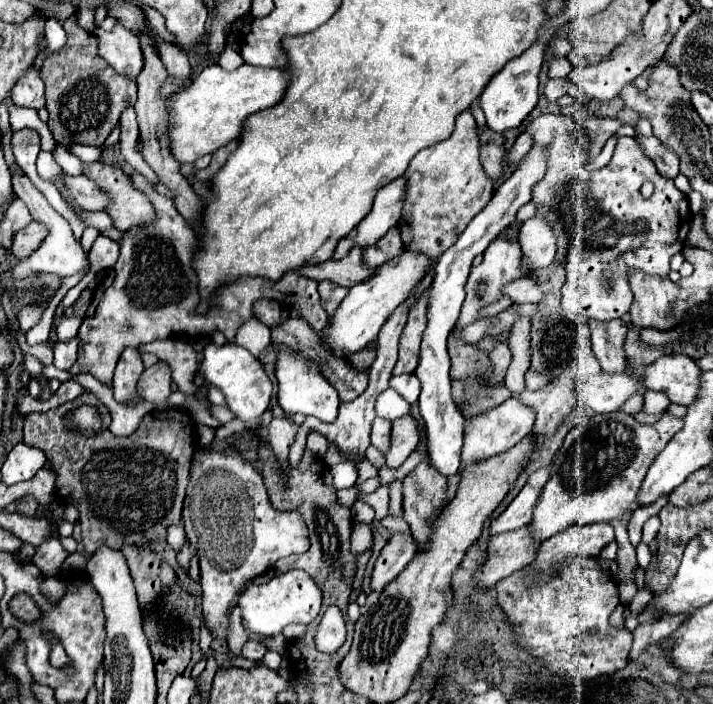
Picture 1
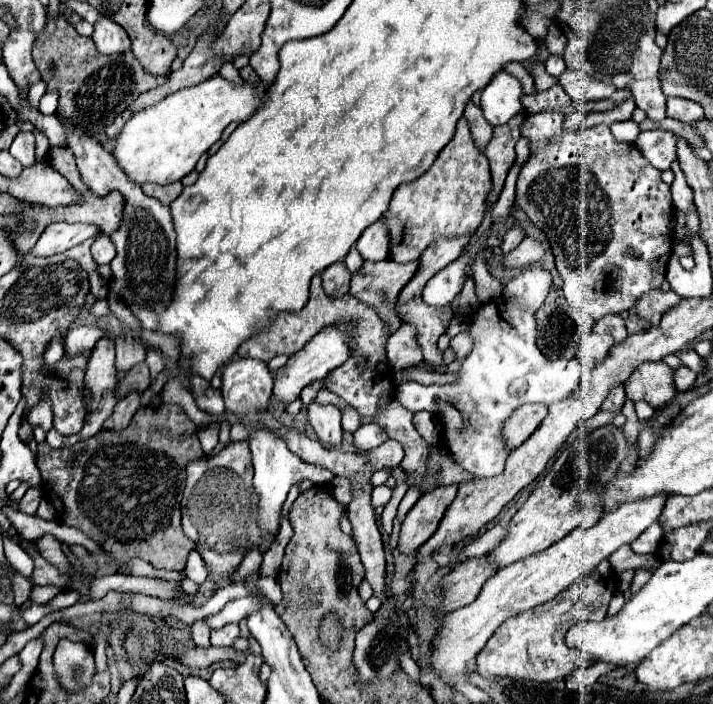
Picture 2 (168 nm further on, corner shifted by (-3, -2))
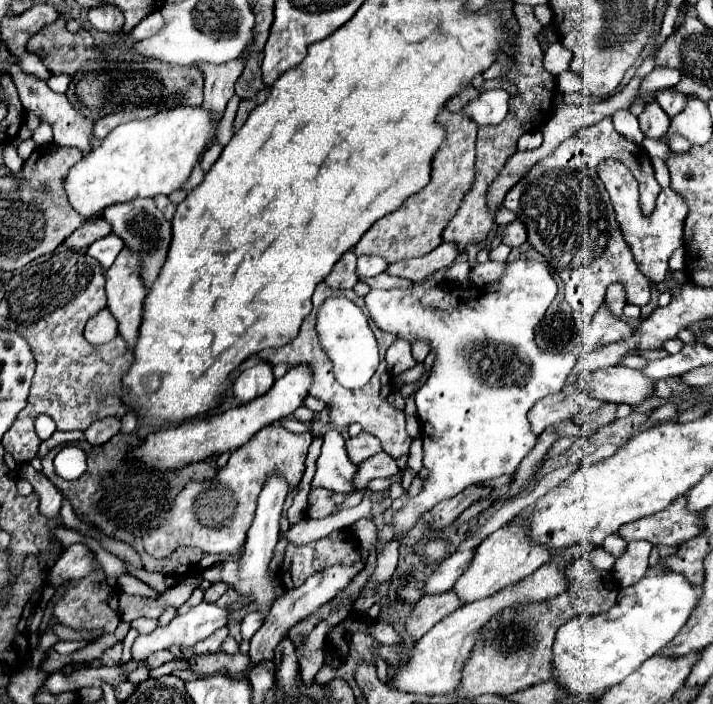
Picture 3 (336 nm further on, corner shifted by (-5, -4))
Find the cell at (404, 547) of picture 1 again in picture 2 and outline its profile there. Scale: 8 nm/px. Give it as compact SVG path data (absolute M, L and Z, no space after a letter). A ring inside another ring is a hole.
M439 486L435 492L427 492L419 498L419 502L411 508L401 524L399 550L403 554L415 554L415 550L435 534L455 494L457 486Z

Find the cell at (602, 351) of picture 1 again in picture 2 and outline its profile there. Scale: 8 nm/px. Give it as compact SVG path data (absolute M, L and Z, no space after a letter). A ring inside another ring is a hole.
M615 386L613 392L607 394L607 398L603 400L601 404L601 410L605 412L613 412L613 414L619 414L621 408L625 404L625 392L623 392L623 386Z

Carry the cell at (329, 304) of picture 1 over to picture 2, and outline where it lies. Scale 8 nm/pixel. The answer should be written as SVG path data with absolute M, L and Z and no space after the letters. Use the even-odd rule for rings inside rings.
M335 262L321 274L327 296L343 296L349 292L349 270L345 262Z

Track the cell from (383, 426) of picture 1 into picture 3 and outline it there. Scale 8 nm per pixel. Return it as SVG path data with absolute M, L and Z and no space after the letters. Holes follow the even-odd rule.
M361 432L359 436L347 440L347 454L349 454L351 462L355 462L355 464L367 460L369 456L377 454L379 450L381 450L379 438L371 436L371 434L367 434L367 432Z

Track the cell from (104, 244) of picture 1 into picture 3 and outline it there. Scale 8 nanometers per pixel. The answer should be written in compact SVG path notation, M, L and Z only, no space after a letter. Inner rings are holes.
M107 234L105 238L95 240L89 246L87 254L91 254L105 270L109 270L109 266L115 262L115 258L117 258L117 254L121 250L123 250L123 240L119 236L115 236L115 234Z

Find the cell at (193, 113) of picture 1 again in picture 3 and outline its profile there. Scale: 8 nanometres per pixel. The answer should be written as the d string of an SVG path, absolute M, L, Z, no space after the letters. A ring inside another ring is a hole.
M175 106L169 110L161 110L151 118L145 120L131 120L127 124L117 126L103 142L101 146L93 148L87 158L77 162L67 178L65 178L65 190L73 204L73 208L81 216L95 216L101 214L105 206L111 206L115 202L127 202L133 198L155 198L157 194L171 194L179 190L187 178L191 176L201 152L217 138L221 120L215 118L211 110L205 110L203 106Z

